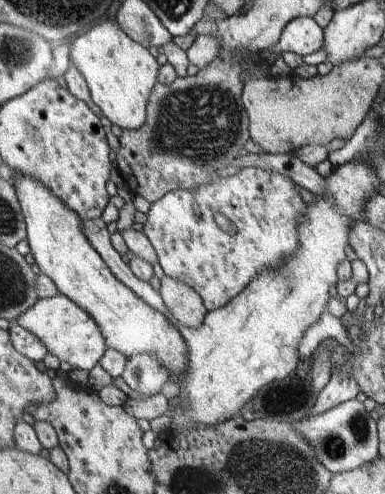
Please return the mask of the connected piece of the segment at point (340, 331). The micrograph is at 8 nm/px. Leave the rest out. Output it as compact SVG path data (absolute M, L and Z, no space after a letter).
M325 309L313 327L301 337L299 343L299 356L302 361L309 360L323 340L333 339L341 344L346 344L348 332L341 326L339 319L329 315Z

